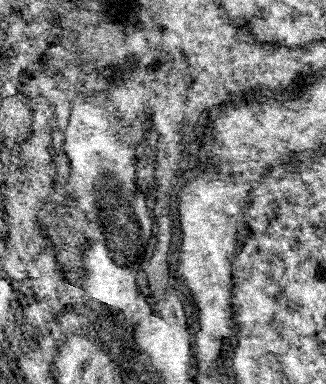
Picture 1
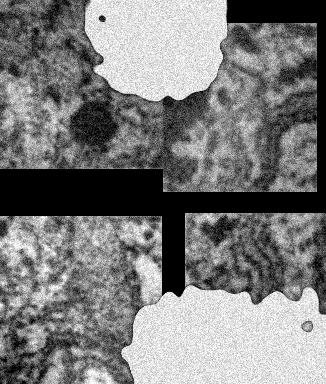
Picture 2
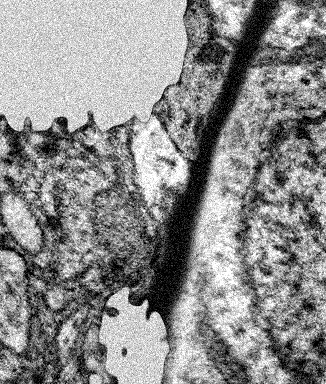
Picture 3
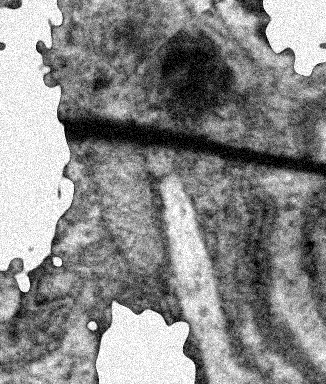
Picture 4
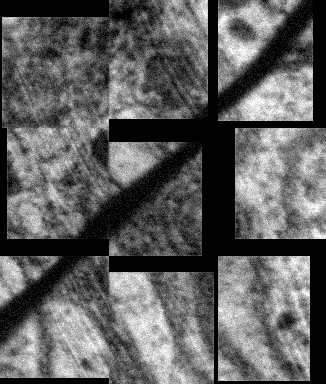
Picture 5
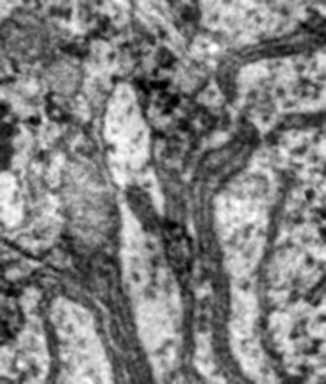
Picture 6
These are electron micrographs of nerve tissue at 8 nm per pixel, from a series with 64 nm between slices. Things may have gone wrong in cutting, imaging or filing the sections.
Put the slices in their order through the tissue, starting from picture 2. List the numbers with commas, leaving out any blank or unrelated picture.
2, 4, 5, 6, 3, 1

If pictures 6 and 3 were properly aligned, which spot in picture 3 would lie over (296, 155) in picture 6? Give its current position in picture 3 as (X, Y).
(301, 166)

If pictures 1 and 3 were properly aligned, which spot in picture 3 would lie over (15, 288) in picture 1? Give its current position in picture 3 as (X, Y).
(27, 259)

